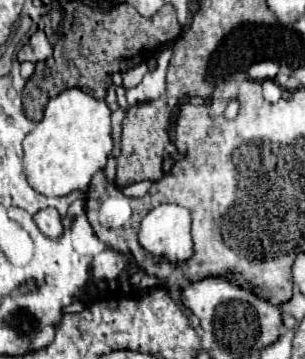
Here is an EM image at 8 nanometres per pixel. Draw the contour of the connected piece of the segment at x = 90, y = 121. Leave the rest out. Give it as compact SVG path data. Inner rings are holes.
M64 89L44 109L44 119L24 137L24 175L32 189L48 197L86 191L92 175L104 169L112 151L110 107L80 89Z

